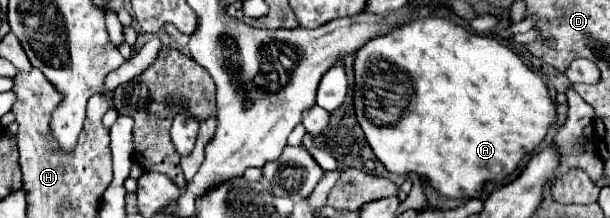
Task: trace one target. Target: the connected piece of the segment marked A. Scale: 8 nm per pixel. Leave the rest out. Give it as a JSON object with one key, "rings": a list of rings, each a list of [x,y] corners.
{"rings":[[[430,17],[430,19],[408,21],[400,27],[396,27],[390,35],[382,35],[382,37],[376,37],[376,39],[368,41],[356,53],[354,73],[356,73],[354,107],[356,107],[358,123],[364,129],[364,135],[368,139],[368,145],[372,147],[374,155],[384,163],[384,167],[390,173],[396,173],[396,175],[402,175],[402,177],[406,177],[410,173],[416,173],[420,179],[426,179],[428,185],[434,191],[438,191],[444,199],[476,199],[476,197],[480,197],[480,193],[484,189],[484,183],[493,182],[496,185],[501,185],[505,177],[520,165],[520,161],[538,147],[538,143],[546,137],[548,129],[556,123],[556,105],[548,95],[546,83],[534,71],[530,71],[516,53],[512,53],[508,47],[504,47],[496,39],[476,35],[476,33],[468,33],[466,29],[454,25],[448,19]]]}

